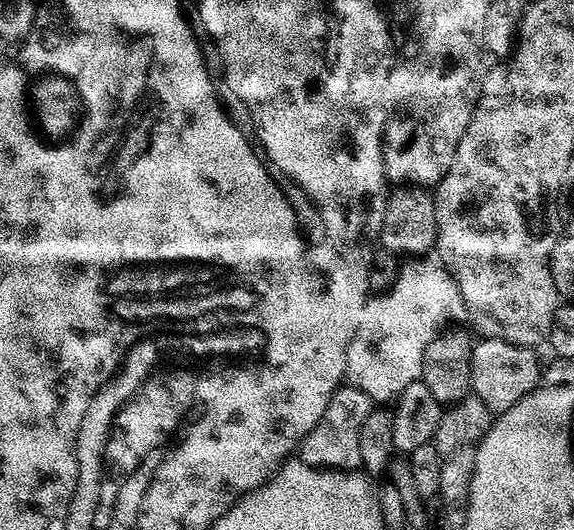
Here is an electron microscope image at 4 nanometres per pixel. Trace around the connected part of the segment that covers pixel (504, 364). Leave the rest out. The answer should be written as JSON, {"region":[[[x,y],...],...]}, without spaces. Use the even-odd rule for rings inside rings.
{"region":[[[482,338],[475,341],[472,346],[473,397],[479,398],[494,416],[502,414],[520,400],[524,400],[524,396],[528,396],[533,390],[538,389],[544,378],[543,363],[538,363],[538,358],[534,354],[537,353],[531,347],[508,344],[508,340],[500,340],[499,338]]]}

